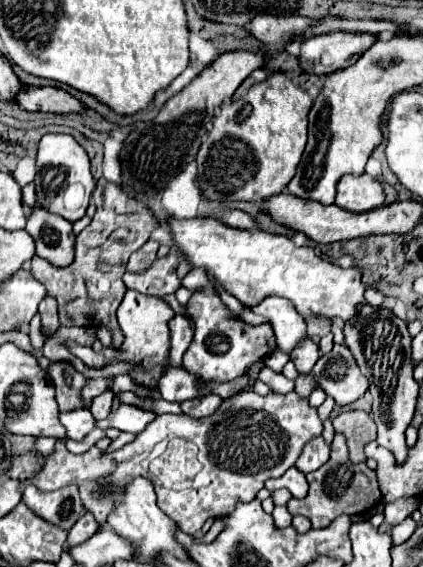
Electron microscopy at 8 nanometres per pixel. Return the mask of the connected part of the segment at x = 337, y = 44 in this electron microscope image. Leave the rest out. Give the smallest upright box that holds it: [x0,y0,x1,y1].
[300,33,376,75]

